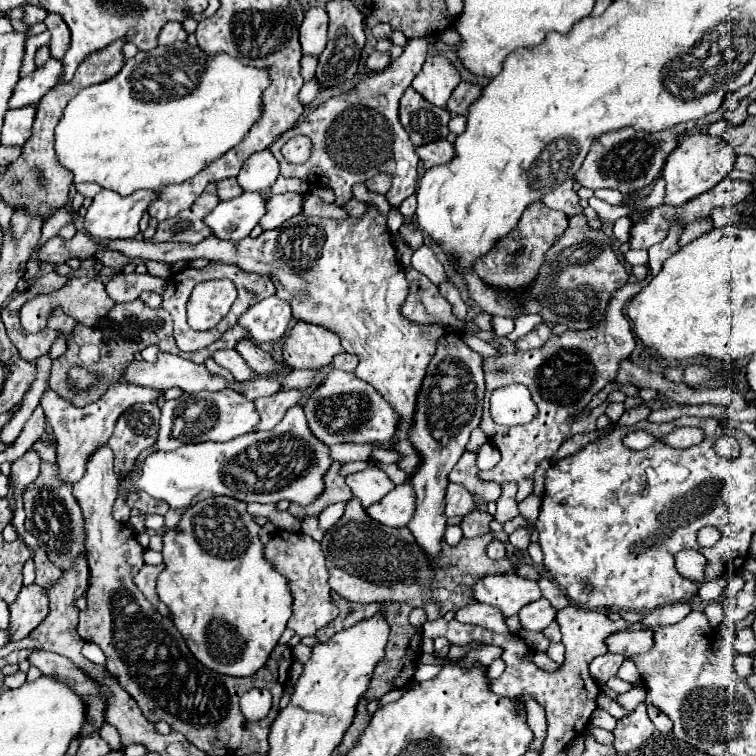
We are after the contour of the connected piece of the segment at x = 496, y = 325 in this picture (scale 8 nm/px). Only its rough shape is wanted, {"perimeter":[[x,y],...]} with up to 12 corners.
{"perimeter":[[492,316],[492,332],[506,338],[514,330],[514,318]]}

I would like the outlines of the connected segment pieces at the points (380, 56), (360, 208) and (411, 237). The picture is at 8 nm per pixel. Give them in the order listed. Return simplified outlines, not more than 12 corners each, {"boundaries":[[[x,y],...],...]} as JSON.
{"boundaries":[[[390,52],[370,54],[366,60],[372,72],[384,70],[392,60]],[[350,198],[348,204],[342,204],[352,218],[360,216],[367,210],[368,205]],[[403,224],[399,234],[412,250],[424,242],[414,224]]]}

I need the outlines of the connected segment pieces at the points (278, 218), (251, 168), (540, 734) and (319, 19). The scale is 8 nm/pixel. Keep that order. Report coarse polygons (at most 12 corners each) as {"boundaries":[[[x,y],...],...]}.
{"boundaries":[[[266,194],[264,230],[300,214],[302,194]],[[268,148],[246,158],[238,184],[268,192],[278,178],[278,160]],[[534,698],[526,702],[527,722],[534,732],[530,750],[542,752],[547,733],[544,709]],[[310,8],[300,26],[302,56],[326,48],[328,14]]]}

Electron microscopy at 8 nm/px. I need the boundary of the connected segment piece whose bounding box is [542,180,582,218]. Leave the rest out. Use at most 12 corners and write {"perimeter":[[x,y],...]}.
{"perimeter":[[564,182],[542,198],[548,208],[568,218],[582,214],[572,182]]}

